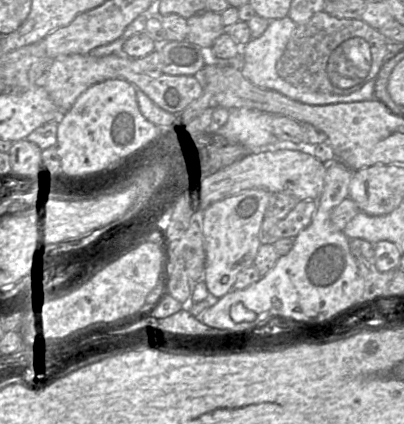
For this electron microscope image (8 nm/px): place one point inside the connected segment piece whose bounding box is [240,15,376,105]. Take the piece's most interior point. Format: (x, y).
(261, 54)

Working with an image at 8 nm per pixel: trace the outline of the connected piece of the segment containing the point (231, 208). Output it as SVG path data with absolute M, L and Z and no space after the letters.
M255 188L209 204L203 221L204 281L208 292L218 299L232 291L238 274L254 264L260 247L260 227L269 199L268 191Z

